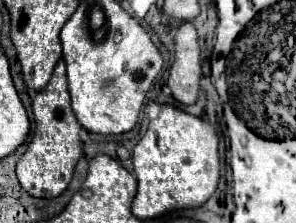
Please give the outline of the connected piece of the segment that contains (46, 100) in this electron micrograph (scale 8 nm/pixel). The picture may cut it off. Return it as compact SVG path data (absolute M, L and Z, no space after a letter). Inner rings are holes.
M60 59L54 67L52 79L48 85L38 91L32 99L32 111L36 119L36 131L34 137L26 149L26 153L20 157L16 165L16 175L26 193L32 197L58 197L70 183L74 167L82 155L82 141L80 131L82 125L78 123L72 107L70 107L70 95L66 87L66 61Z

